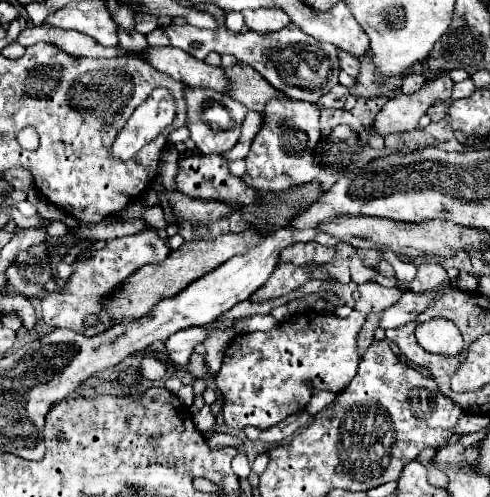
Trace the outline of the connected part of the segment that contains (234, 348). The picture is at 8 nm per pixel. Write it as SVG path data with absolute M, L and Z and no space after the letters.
M312 310L306 314L300 314L298 318L290 318L288 322L278 324L270 332L248 332L238 334L230 342L230 346L224 352L224 366L220 368L220 374L216 376L216 388L224 394L224 408L222 416L226 426L234 430L242 430L246 426L256 428L270 428L280 424L286 416L296 414L298 410L304 410L310 402L310 386L322 388L334 394L340 394L350 380L356 376L360 354L358 354L358 334L366 322L366 314L352 310L348 318L338 318L334 314L322 316Z

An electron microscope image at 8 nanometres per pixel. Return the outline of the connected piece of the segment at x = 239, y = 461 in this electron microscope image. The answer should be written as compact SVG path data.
M238 454L238 456L234 458L234 462L232 462L232 468L234 468L234 472L240 476L240 480L248 478L248 474L250 474L250 468L248 468L246 454Z

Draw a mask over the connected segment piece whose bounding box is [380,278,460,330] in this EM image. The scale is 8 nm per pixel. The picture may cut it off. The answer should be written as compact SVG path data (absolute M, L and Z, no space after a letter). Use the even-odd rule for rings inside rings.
M452 278L452 280L446 280L438 290L426 290L426 292L404 292L402 298L390 306L388 310L382 312L382 320L380 320L380 328L388 330L388 328L398 328L398 326L404 326L406 322L412 322L412 320L418 320L418 316L430 306L432 300L440 298L440 294L446 294L446 292L452 292L458 286L460 278Z

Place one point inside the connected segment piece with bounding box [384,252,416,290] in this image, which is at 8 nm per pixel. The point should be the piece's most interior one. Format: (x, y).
(404, 273)

